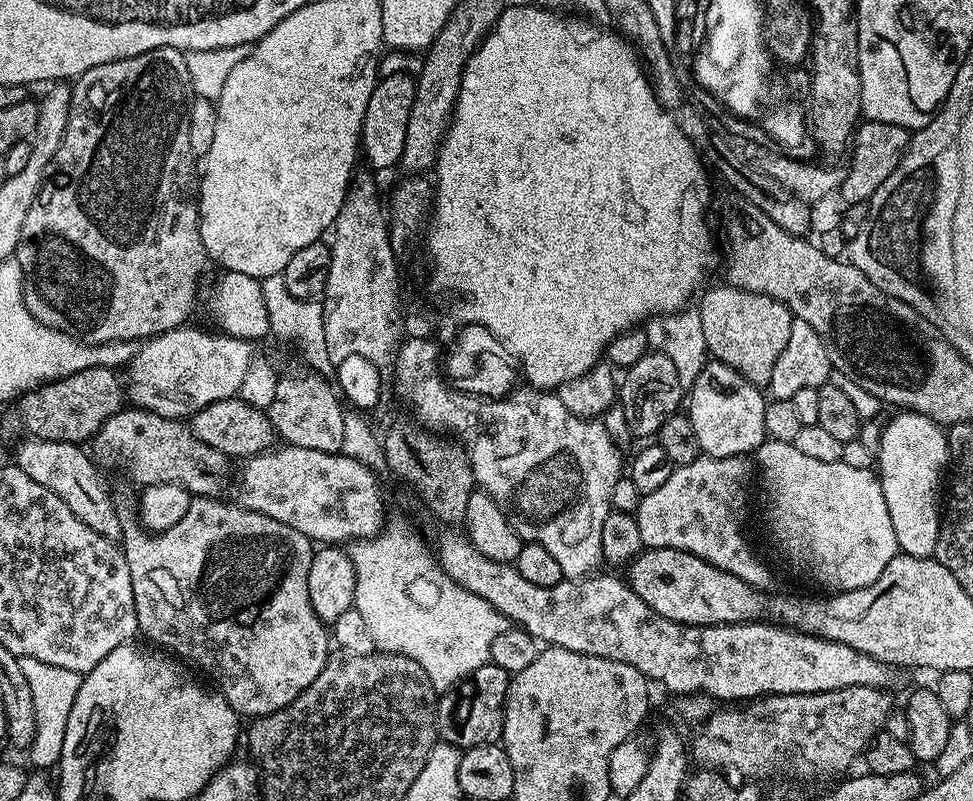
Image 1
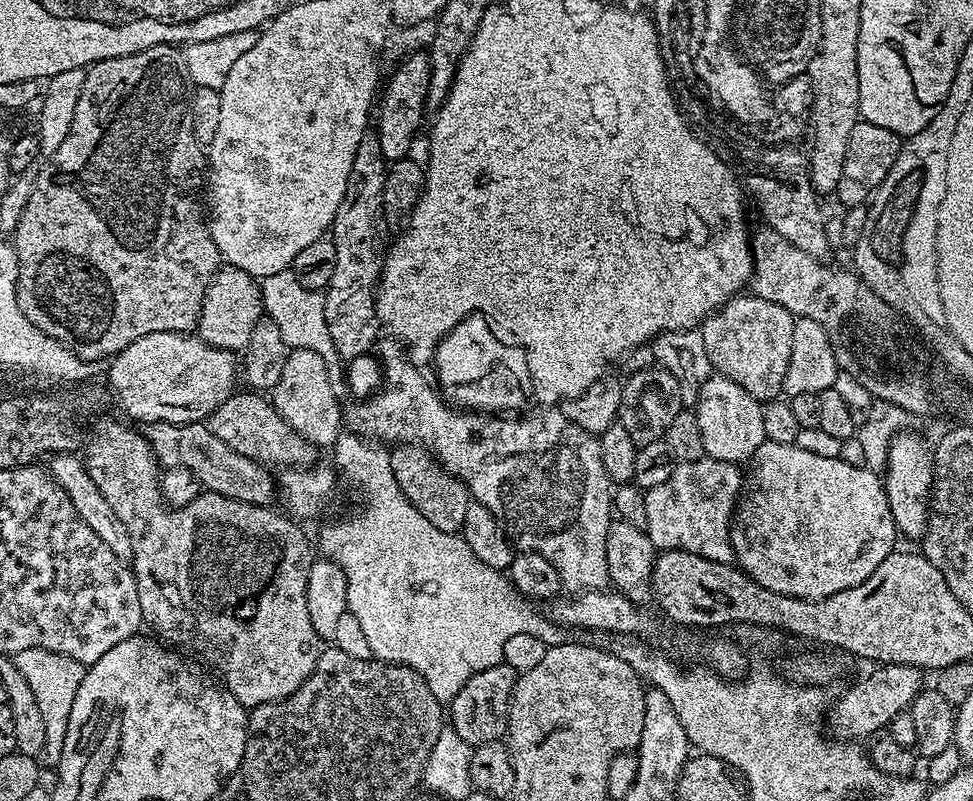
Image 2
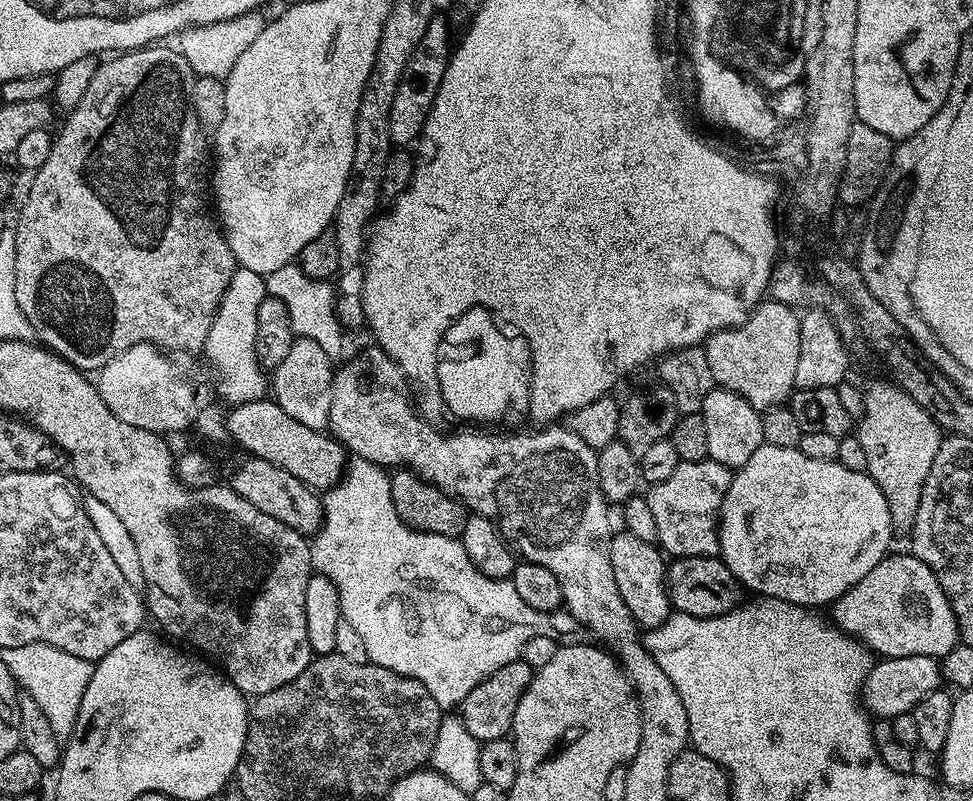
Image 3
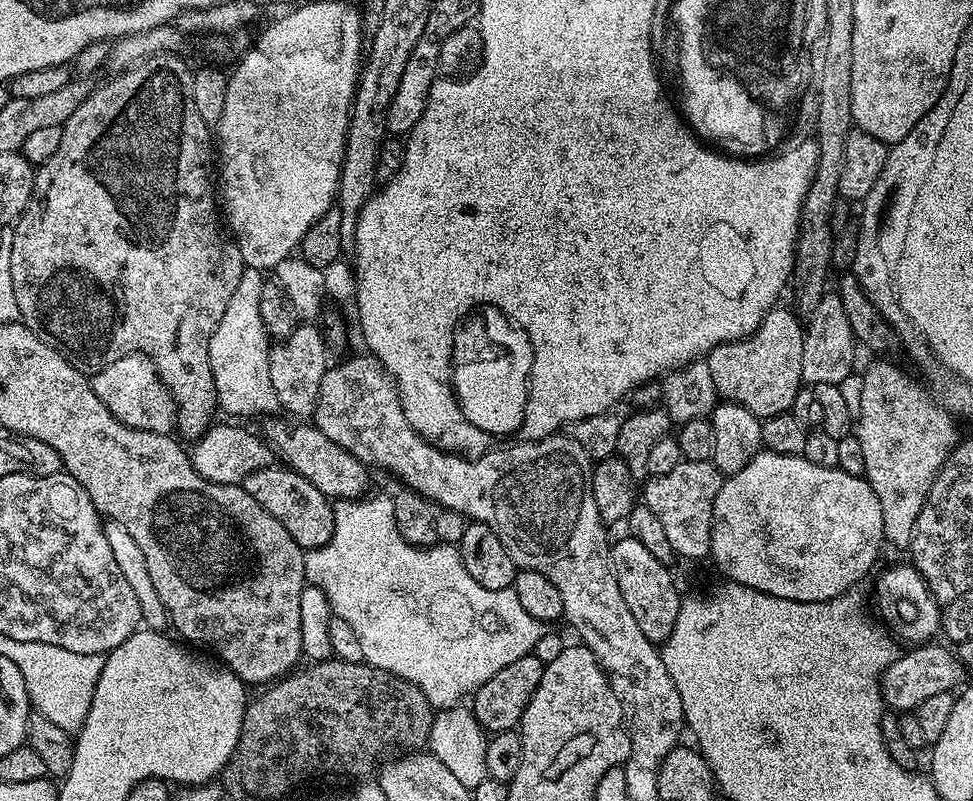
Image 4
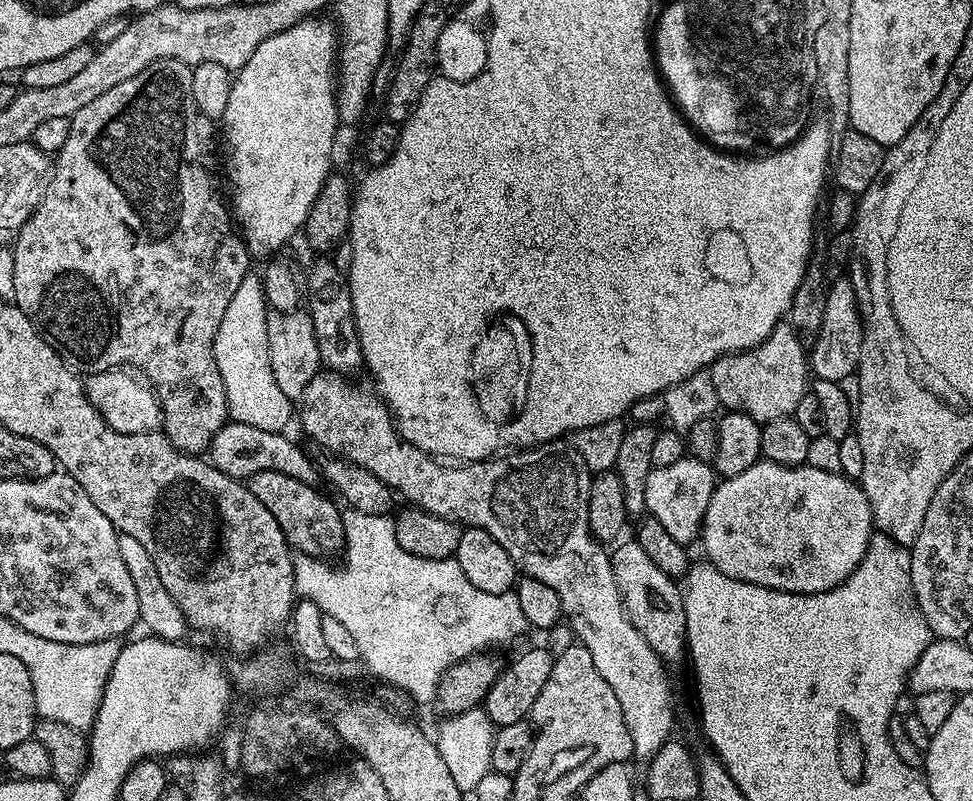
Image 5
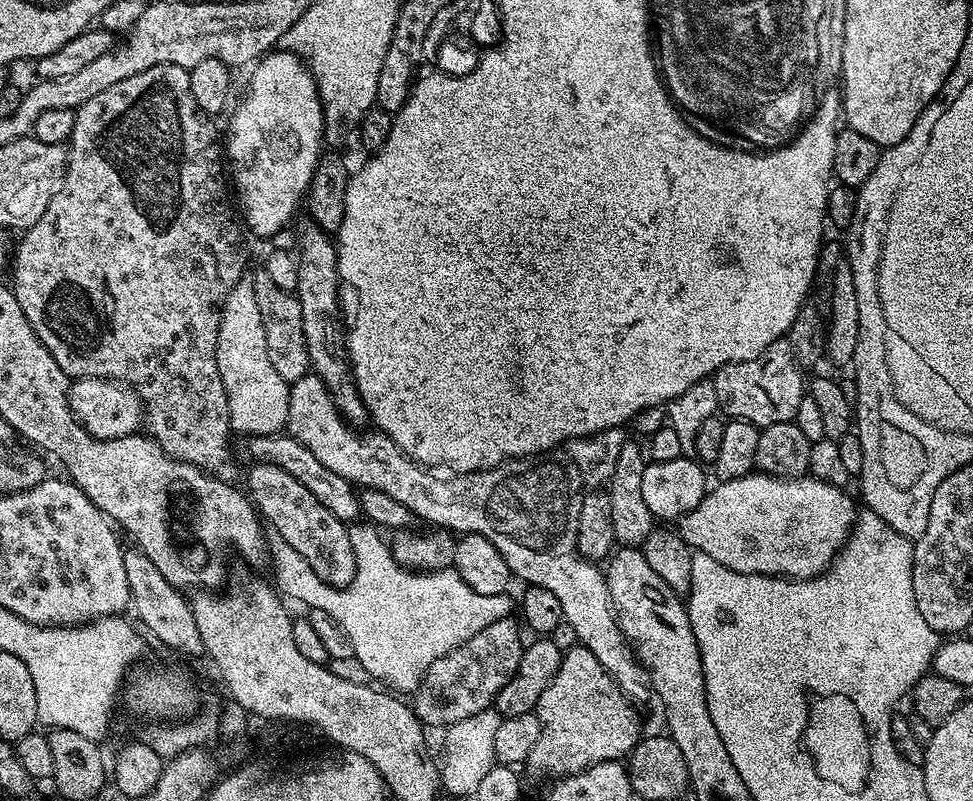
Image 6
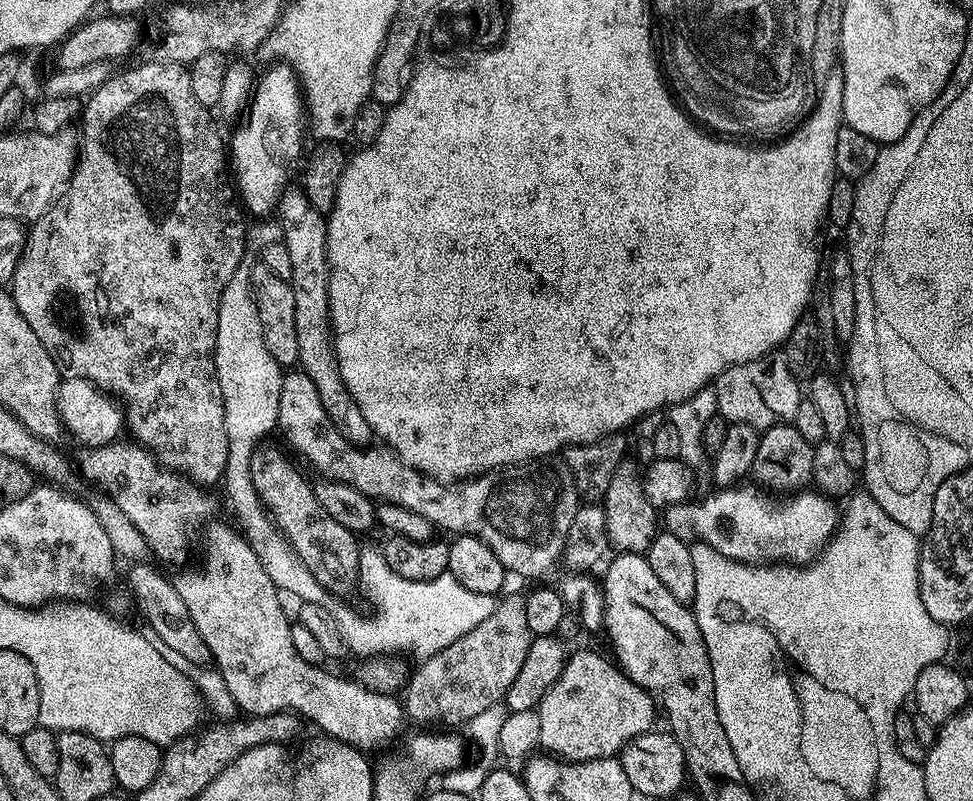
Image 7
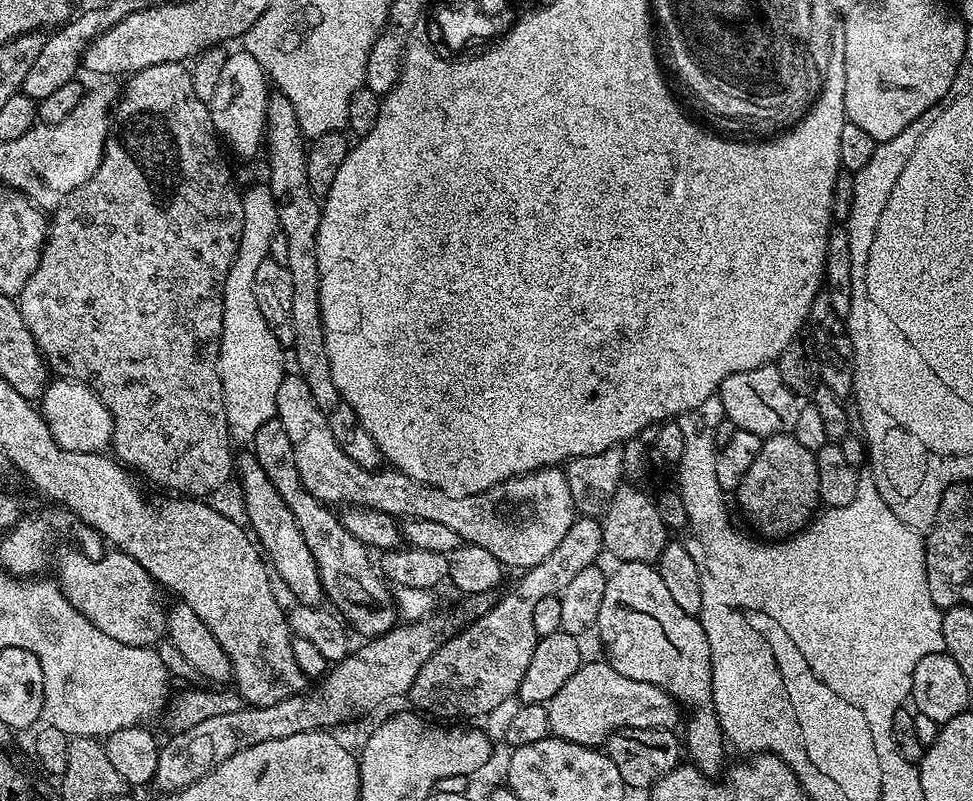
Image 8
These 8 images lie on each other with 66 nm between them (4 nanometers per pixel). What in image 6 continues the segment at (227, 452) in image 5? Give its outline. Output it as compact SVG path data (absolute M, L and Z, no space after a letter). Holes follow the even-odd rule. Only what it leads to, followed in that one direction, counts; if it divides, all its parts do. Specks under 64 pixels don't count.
M291 434L250 436L247 437L246 444L249 461L282 466L288 474L294 474L294 478L298 478L298 482L302 482L302 486L306 486L306 490L310 490L310 494L314 494L314 498L318 498L318 502L322 502L322 506L326 506L326 510L330 510L330 514L334 514L334 518L338 518L343 524L351 526L361 519L360 492L350 486L346 478L334 474L334 470L326 470L326 466L322 466L322 462L318 462L318 458L314 458L314 454L306 450L303 439Z

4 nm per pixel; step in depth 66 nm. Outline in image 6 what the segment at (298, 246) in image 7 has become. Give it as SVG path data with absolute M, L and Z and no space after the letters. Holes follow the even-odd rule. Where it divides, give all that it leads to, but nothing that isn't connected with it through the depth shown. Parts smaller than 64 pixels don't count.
M304 218L300 224L300 252L298 251L296 256L296 265L298 286L294 294L298 298L298 306L302 306L302 334L306 334L306 350L311 371L322 380L334 406L349 424L367 425L370 417L358 394L356 383L352 380L352 369L346 355L336 246L329 233L323 232L311 218Z

